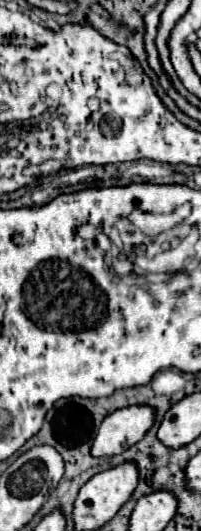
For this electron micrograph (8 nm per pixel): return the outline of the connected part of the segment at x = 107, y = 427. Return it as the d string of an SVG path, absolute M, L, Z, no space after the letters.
M133 404L111 412L97 432L97 438L91 446L91 454L113 456L125 452L147 434L153 422L155 422L155 408L147 404L143 406Z

